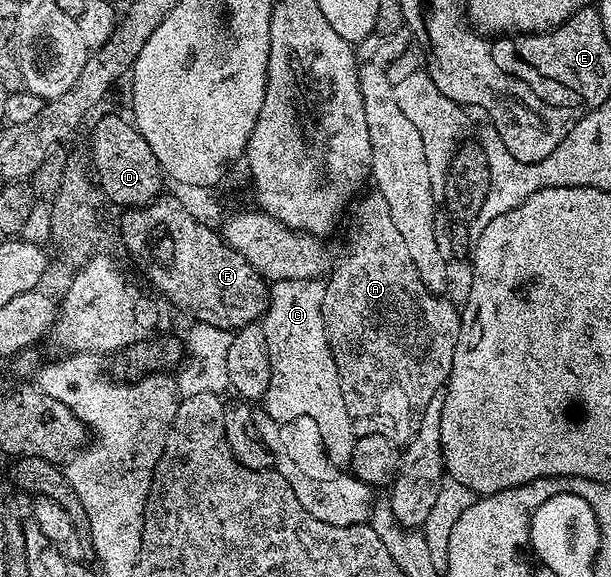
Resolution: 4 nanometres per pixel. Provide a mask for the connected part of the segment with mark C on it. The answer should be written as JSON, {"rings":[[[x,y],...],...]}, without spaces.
{"rings":[[[284,279],[269,286],[266,311],[260,321],[272,367],[268,391],[264,398],[264,410],[277,423],[294,420],[300,416],[311,416],[320,427],[320,435],[323,436],[323,443],[330,457],[338,463],[350,463],[354,459],[356,430],[354,420],[348,415],[348,407],[344,407],[340,375],[324,327],[322,300],[325,290],[325,284],[318,279]]]}

